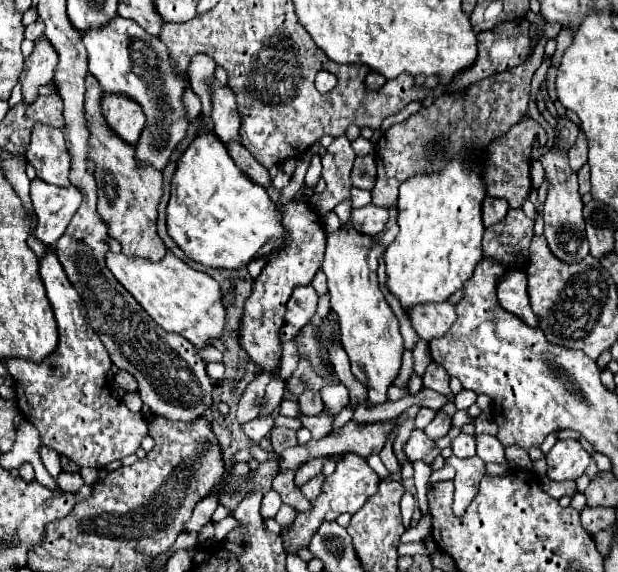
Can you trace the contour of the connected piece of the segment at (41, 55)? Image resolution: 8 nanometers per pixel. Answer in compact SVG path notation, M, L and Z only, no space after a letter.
M46 37L36 41L36 47L30 57L26 57L24 69L18 77L18 83L22 85L22 101L24 105L32 105L34 99L38 97L38 87L40 85L50 85L50 77L54 75L54 65L56 65L58 55L54 49L50 49L50 41Z

